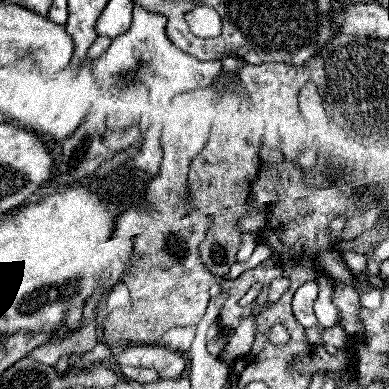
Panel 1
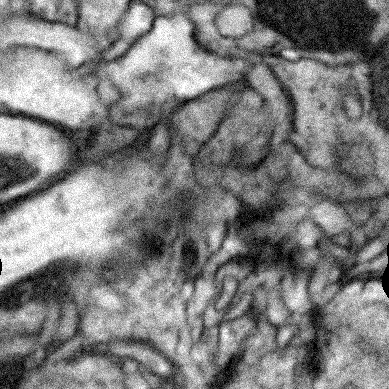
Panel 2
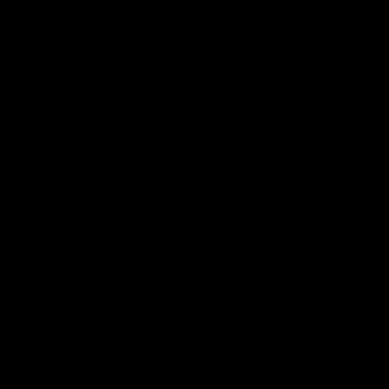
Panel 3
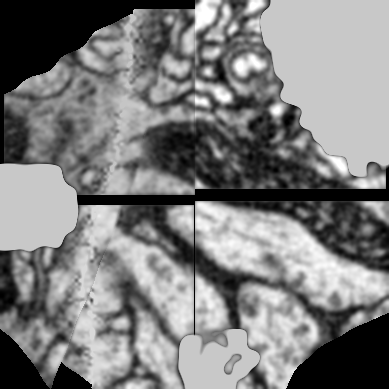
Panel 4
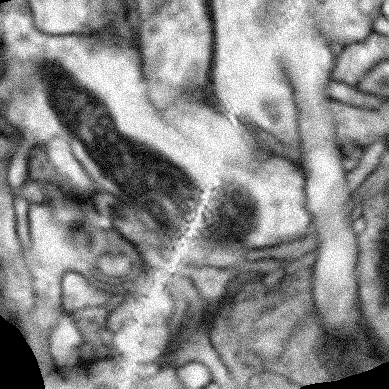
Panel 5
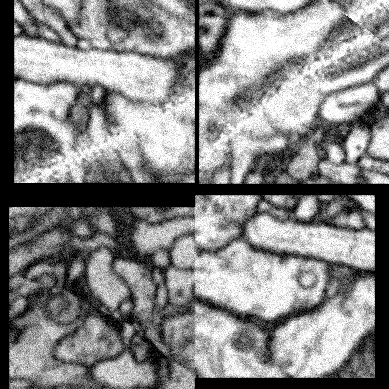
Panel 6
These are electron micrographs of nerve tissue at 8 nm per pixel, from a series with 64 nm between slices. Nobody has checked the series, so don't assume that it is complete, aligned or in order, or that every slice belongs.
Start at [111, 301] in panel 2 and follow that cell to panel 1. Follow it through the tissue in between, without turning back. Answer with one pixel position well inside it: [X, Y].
[119, 296]

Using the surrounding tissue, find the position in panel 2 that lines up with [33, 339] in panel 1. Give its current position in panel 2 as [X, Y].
[10, 330]

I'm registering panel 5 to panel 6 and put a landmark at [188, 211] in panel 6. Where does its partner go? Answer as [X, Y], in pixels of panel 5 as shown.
[231, 367]

